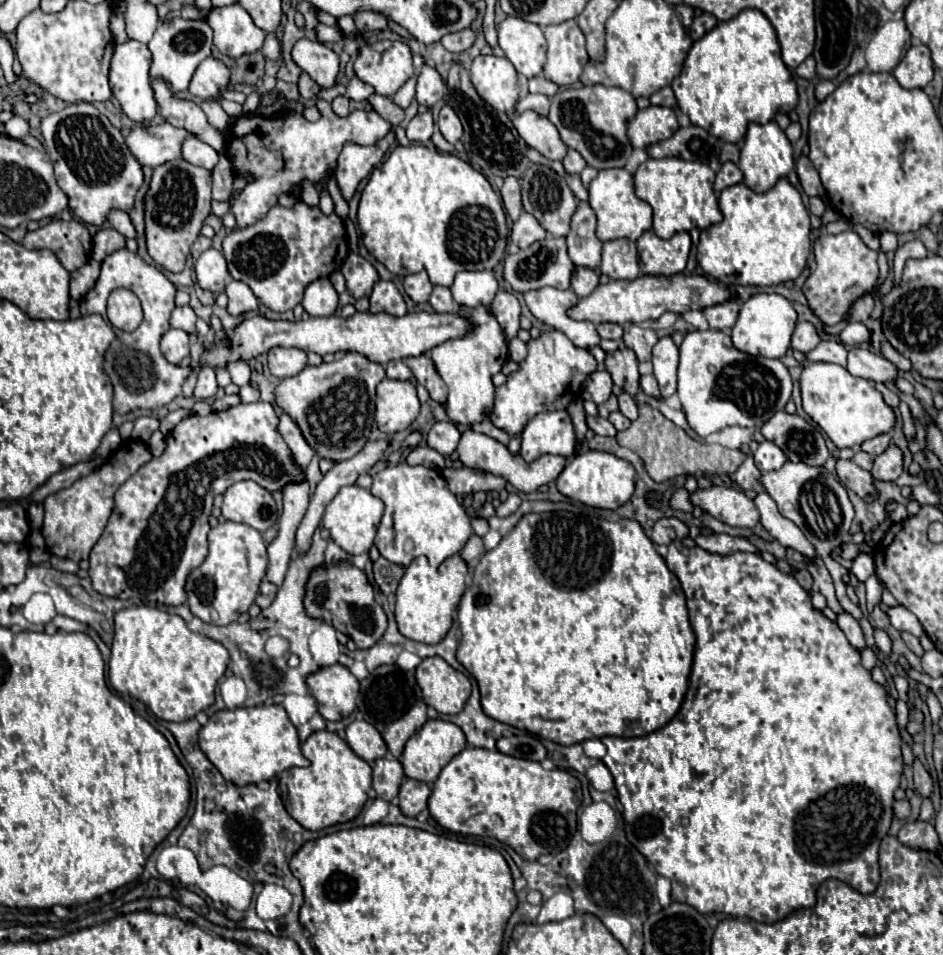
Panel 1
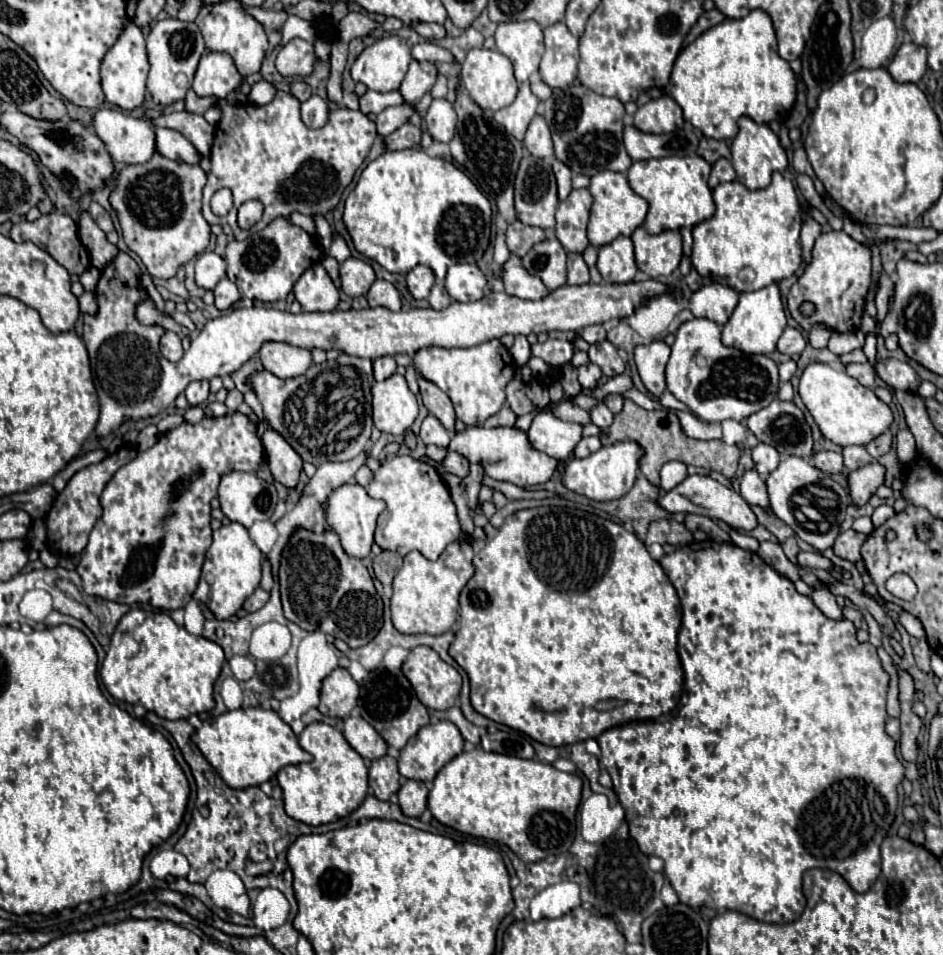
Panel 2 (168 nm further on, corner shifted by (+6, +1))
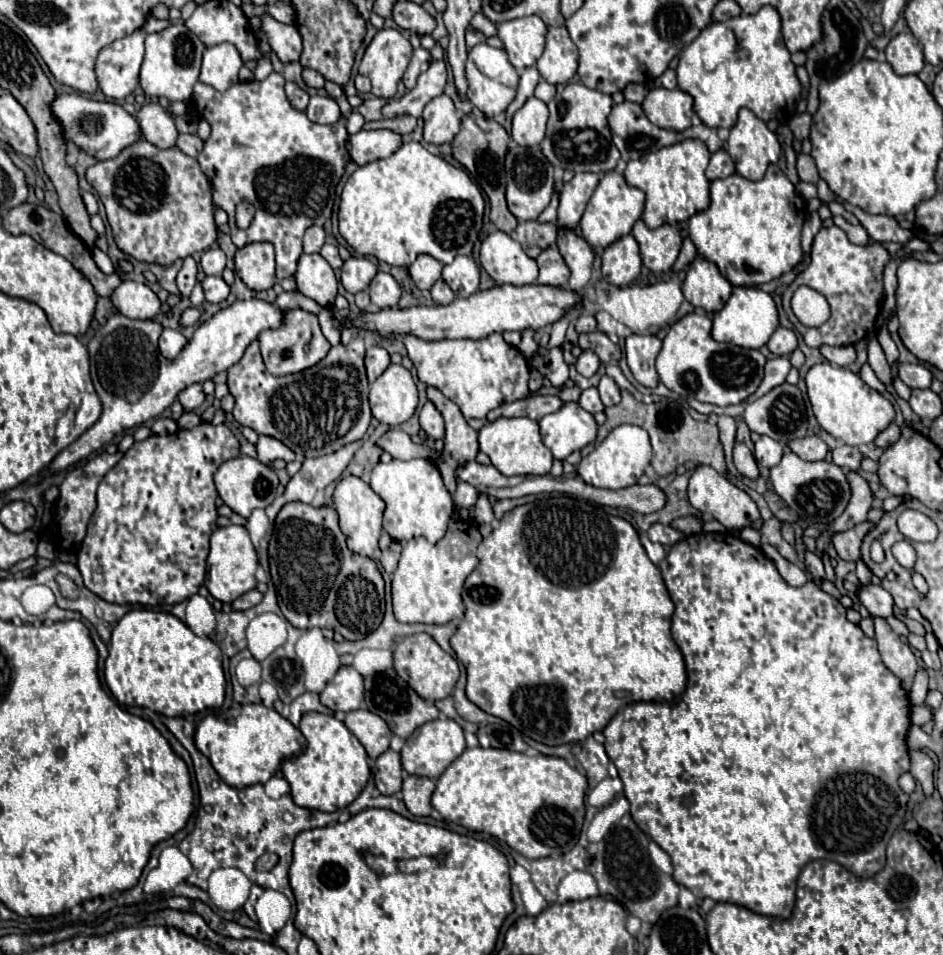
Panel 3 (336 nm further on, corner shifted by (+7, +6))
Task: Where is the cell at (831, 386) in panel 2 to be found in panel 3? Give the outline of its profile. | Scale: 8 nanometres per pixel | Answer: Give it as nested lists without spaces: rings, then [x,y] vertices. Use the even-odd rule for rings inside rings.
[[[821,362],[807,372],[805,380],[807,380],[809,400],[819,426],[825,432],[829,432],[833,438],[849,446],[871,444],[877,438],[877,434],[881,434],[895,418],[893,404],[887,398],[883,398],[877,390],[869,388],[857,374],[853,374],[847,368]]]

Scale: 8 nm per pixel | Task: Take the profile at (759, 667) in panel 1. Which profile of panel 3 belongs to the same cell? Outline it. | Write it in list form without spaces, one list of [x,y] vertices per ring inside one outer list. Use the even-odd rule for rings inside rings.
[[[731,532],[695,534],[679,540],[661,560],[659,570],[675,604],[671,634],[685,658],[687,690],[677,704],[635,702],[625,706],[623,712],[607,724],[603,734],[605,750],[615,762],[623,782],[623,792],[631,802],[631,816],[637,826],[671,856],[675,866],[673,880],[677,880],[679,886],[689,888],[697,898],[709,896],[715,902],[733,902],[757,914],[789,918],[795,906],[797,876],[811,860],[833,860],[861,878],[875,876],[885,866],[887,842],[903,824],[909,802],[909,796],[899,788],[897,780],[909,770],[905,740],[911,726],[909,694],[901,686],[901,678],[889,672],[883,664],[877,642],[865,636],[859,624],[849,622],[845,618],[845,608],[815,582],[807,582],[799,588],[789,586],[777,572],[775,564],[759,548],[735,538]]]

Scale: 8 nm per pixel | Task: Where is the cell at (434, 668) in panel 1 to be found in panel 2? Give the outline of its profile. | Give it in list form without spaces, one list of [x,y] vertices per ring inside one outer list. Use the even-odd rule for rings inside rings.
[[[410,649],[402,671],[412,683],[422,705],[428,709],[444,711],[456,703],[462,687],[462,677],[452,665],[444,663],[438,653],[434,653],[434,649]]]

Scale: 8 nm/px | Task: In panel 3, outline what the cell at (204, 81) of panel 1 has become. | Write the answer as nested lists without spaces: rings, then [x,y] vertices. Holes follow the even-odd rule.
[[[229,42],[211,46],[203,52],[203,66],[199,80],[223,92],[235,82],[239,82],[239,68],[243,66],[241,54]]]

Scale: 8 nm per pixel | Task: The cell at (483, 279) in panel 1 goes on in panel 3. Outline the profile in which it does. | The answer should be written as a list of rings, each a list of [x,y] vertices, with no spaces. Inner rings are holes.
[[[457,256],[451,264],[443,266],[443,280],[449,284],[449,288],[453,288],[453,292],[459,298],[465,298],[465,296],[471,296],[473,292],[477,292],[477,288],[479,288],[479,268],[471,256]]]

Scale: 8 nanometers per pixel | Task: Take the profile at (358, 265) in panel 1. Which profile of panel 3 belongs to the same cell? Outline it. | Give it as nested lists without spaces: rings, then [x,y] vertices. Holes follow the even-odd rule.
[[[351,256],[341,268],[341,284],[345,286],[347,292],[357,294],[361,290],[367,290],[375,274],[377,274],[377,266],[371,260]]]

